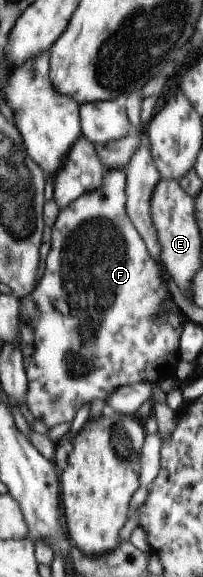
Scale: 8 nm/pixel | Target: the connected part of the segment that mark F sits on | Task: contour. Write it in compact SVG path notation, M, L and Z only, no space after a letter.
M106 169L103 172L101 183L99 184L99 187L96 187L94 190L91 190L90 192L82 193L78 198L75 198L72 200L72 202L69 202L64 210L59 210L57 213L57 217L51 226L51 243L50 248L47 253L47 256L45 258L44 262L44 272L42 274L42 277L40 278L40 281L38 284L34 287L34 292L29 292L28 295L25 297L22 297L18 299L18 320L19 320L19 339L18 347L21 350L21 355L23 358L23 367L25 370L25 377L26 377L26 392L25 392L25 398L23 402L27 405L28 410L30 411L30 414L32 414L34 420L40 420L46 428L52 428L55 424L71 424L72 418L74 418L74 414L76 414L76 410L82 406L84 403L89 403L94 399L101 400L102 402L105 402L105 398L112 392L115 388L118 388L119 386L124 386L125 384L132 384L135 382L149 382L149 383L160 383L162 380L168 380L168 378L174 379L176 374L176 368L177 364L180 361L179 358L179 336L181 333L181 322L178 321L176 316L172 315L172 313L165 313L164 315L160 312L160 301L162 299L172 299L169 296L169 293L167 292L167 286L165 285L165 281L161 278L161 272L160 265L158 265L158 262L154 261L153 258L148 254L148 251L146 250L144 241L142 238L140 238L140 235L136 232L136 229L132 226L132 223L130 222L130 219L128 218L128 215L126 214L125 209L125 172L122 169Z

